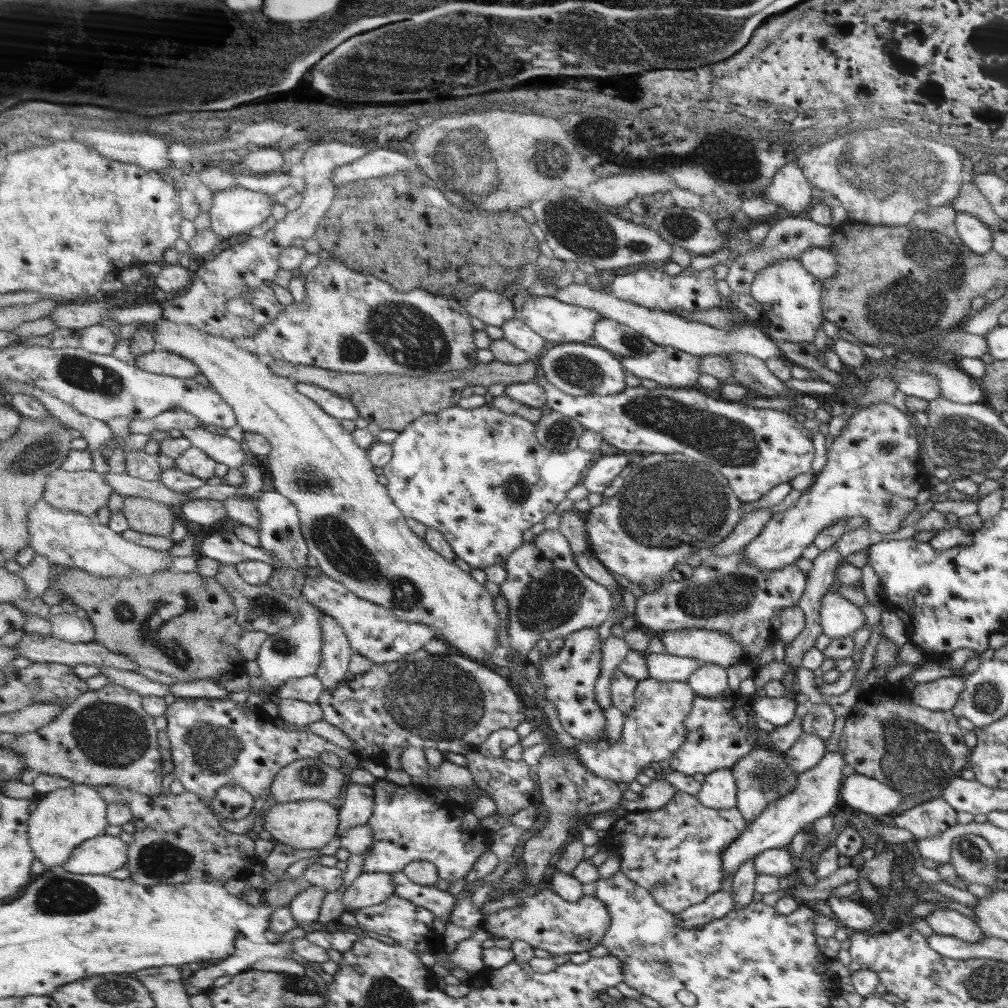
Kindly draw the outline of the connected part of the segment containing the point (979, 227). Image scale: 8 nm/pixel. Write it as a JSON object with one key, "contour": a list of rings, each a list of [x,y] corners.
{"contour":[[[964,212],[957,213],[955,226],[959,238],[971,252],[982,255],[993,250],[993,228],[979,218]]]}

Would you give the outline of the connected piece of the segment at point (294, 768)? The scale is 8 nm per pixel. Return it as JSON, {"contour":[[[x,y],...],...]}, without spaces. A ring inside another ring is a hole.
{"contour":[[[304,758],[284,768],[277,776],[273,788],[273,795],[277,803],[292,803],[300,800],[322,800],[334,807],[340,807],[340,796],[346,788],[346,774],[344,769],[338,769],[324,760],[317,758]]]}

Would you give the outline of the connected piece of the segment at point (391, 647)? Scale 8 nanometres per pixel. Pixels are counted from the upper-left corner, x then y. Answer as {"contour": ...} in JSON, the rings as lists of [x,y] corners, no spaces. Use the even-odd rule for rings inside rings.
{"contour":[[[324,572],[319,576],[307,577],[304,598],[324,610],[326,614],[334,616],[340,622],[340,626],[346,630],[354,652],[368,656],[375,664],[400,661],[422,650],[432,638],[442,637],[438,627],[400,619],[391,608],[358,596],[346,584]]]}

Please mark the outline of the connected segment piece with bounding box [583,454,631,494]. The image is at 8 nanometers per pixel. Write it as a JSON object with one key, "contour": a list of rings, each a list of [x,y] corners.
{"contour":[[[616,454],[616,456],[602,456],[594,466],[585,474],[583,485],[589,492],[605,492],[612,486],[614,480],[628,469],[631,458],[626,454]]]}

